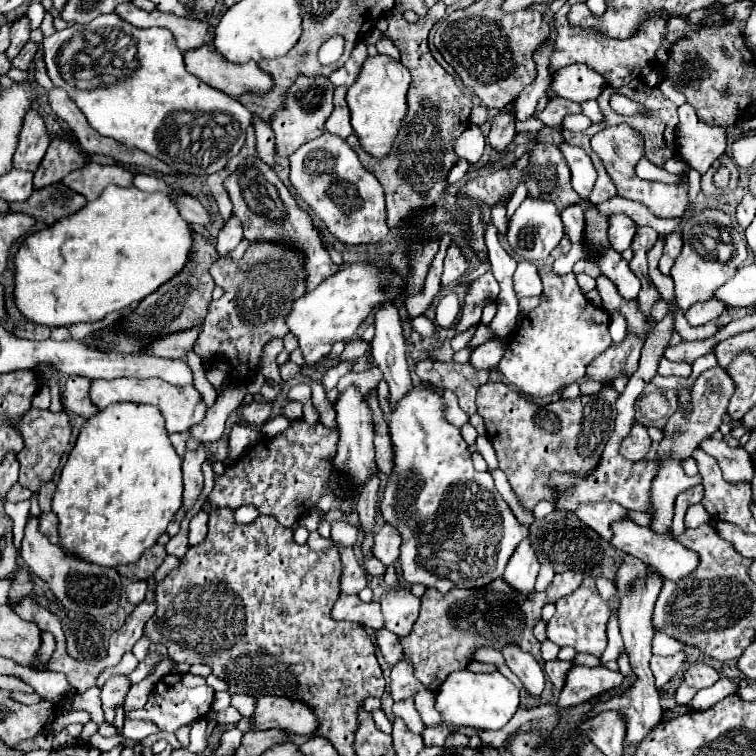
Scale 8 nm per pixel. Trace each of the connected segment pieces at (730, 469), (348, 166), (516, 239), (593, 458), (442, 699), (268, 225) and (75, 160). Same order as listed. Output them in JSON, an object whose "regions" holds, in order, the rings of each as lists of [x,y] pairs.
{"regions":[[[[705,439],[699,449],[703,449],[707,455],[715,457],[721,471],[723,471],[723,479],[727,481],[751,481],[755,475],[753,463],[749,453],[739,447],[739,449],[731,449],[725,439]]],[[[323,133],[321,137],[301,145],[297,153],[289,157],[291,173],[289,179],[297,195],[309,203],[311,211],[323,221],[325,229],[345,245],[367,245],[379,243],[387,237],[385,197],[381,183],[363,169],[355,151],[339,137]]],[[[527,197],[517,211],[513,213],[511,221],[509,221],[509,231],[507,231],[507,241],[513,247],[513,251],[517,251],[521,257],[531,262],[544,261],[548,258],[557,247],[559,237],[563,235],[563,221],[561,215],[557,211],[557,207],[545,199],[533,199]]],[[[489,381],[479,387],[477,413],[485,419],[489,441],[499,459],[499,469],[507,475],[527,511],[543,499],[555,501],[555,487],[549,485],[551,473],[591,475],[597,469],[601,451],[615,427],[617,397],[619,393],[611,385],[605,385],[595,395],[537,405],[501,381]]],[[[455,671],[449,679],[441,685],[435,707],[441,713],[441,725],[425,727],[423,739],[427,747],[444,747],[447,737],[459,727],[473,727],[473,729],[501,729],[509,723],[519,707],[519,689],[501,673],[473,673],[473,671]]],[[[257,157],[245,159],[237,171],[233,171],[223,181],[229,199],[233,203],[233,215],[241,219],[243,223],[243,235],[245,239],[257,241],[257,239],[269,239],[277,243],[293,243],[305,253],[305,265],[307,265],[307,291],[315,289],[323,279],[327,279],[331,273],[337,273],[339,267],[331,261],[329,253],[323,249],[319,233],[315,231],[311,217],[297,205],[295,197],[289,193],[289,189],[281,183],[277,173],[261,163]]],[[[53,139],[43,163],[35,171],[35,181],[33,181],[35,189],[59,183],[67,173],[75,171],[85,161],[87,161],[87,157],[83,155],[83,151],[77,145],[63,141],[63,139]]]]}

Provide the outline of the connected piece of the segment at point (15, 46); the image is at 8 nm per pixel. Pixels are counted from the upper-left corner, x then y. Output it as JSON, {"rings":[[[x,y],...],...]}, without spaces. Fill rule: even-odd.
{"rings":[[[21,17],[21,19],[17,19],[15,25],[11,27],[11,45],[9,45],[9,49],[5,51],[7,59],[11,61],[13,57],[17,57],[19,51],[21,51],[21,47],[23,47],[27,41],[29,41],[29,19],[27,19],[27,17]]]}

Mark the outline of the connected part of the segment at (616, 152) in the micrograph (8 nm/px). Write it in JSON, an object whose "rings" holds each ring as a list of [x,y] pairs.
{"rings":[[[617,125],[617,127],[605,127],[603,131],[599,131],[597,135],[591,137],[591,149],[599,155],[599,159],[603,161],[607,175],[611,177],[611,181],[617,187],[617,195],[625,197],[625,199],[633,199],[643,203],[645,207],[651,209],[653,215],[657,217],[681,217],[685,213],[685,209],[689,207],[689,187],[687,187],[687,177],[685,173],[681,173],[679,177],[683,177],[681,183],[661,183],[661,181],[645,181],[639,179],[635,175],[635,163],[643,157],[643,139],[641,135],[631,129],[629,125]]]}

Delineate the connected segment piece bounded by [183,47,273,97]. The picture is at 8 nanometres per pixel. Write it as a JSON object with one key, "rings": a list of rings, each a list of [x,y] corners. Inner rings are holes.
{"rings":[[[207,47],[187,51],[183,57],[191,75],[231,97],[239,97],[247,91],[265,93],[273,85],[273,79],[255,63],[229,63],[223,55],[213,53]]]}

